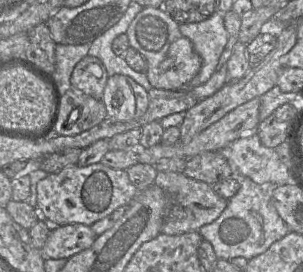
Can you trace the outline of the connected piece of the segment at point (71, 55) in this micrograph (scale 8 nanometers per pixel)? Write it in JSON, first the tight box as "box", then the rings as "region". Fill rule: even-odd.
{"box":[52,43,91,88],"region":[[[91,43],[82,45],[56,44],[55,70],[52,76],[63,88],[71,87],[71,75],[76,64],[88,55]]]}

